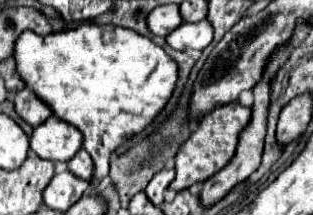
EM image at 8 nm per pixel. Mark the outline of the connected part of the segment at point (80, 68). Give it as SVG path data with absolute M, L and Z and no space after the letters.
M80 24L64 32L52 32L50 36L36 36L26 30L16 40L16 66L18 74L40 96L50 104L56 118L76 126L84 134L84 150L94 160L94 178L90 180L90 192L98 182L108 176L108 158L132 136L144 132L154 118L166 108L178 80L178 64L172 60L156 42L150 38L130 32L128 28L118 26L98 26L98 24Z

